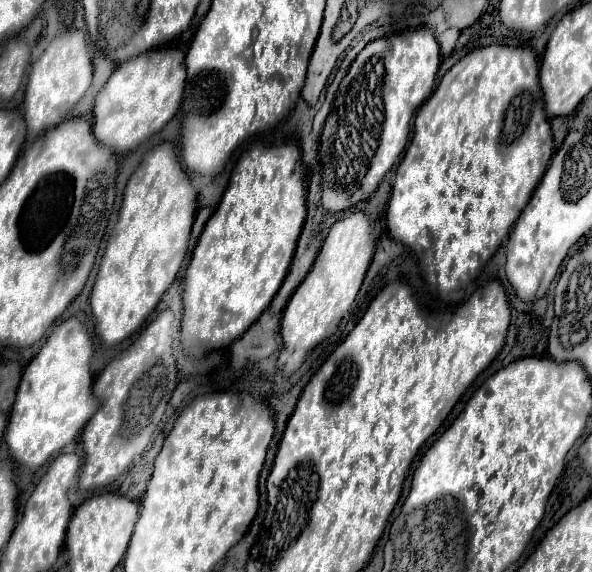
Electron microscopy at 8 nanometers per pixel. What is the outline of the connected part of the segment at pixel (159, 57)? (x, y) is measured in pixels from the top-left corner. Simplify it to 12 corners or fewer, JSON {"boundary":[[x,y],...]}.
{"boundary":[[182,49],[120,63],[94,97],[94,137],[124,155],[178,111]]}

